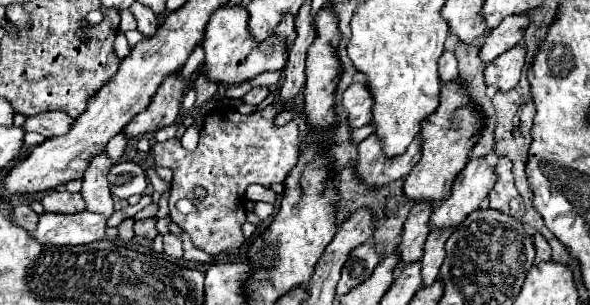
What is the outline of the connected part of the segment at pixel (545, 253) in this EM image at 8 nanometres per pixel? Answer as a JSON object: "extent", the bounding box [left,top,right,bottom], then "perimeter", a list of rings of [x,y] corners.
{"extent":[533,233,551,263],"perimeter":[[[535,233],[533,241],[535,241],[535,251],[537,251],[535,263],[541,263],[541,261],[551,259],[551,247],[549,247],[549,243],[545,241],[545,237],[543,237],[541,233]]]}

